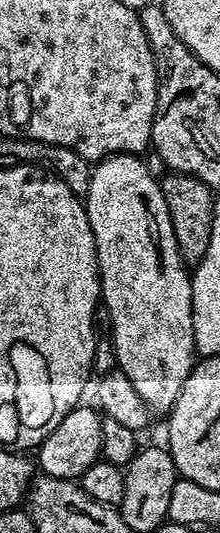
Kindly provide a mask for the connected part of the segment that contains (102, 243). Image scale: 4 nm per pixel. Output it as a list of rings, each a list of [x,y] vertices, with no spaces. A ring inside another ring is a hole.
[[[109,155],[92,167],[86,210],[96,242],[102,307],[108,310],[108,319],[112,322],[112,343],[116,346],[119,370],[130,377],[130,385],[138,389],[153,416],[167,416],[178,401],[178,393],[182,393],[182,385],[186,385],[186,377],[197,362],[198,352],[192,316],[192,275],[180,255],[157,176],[147,171],[143,158]]]

